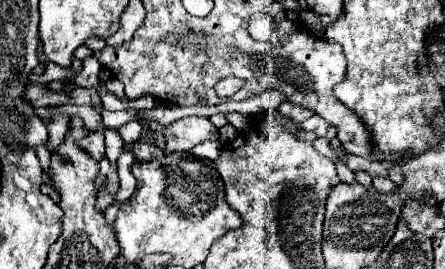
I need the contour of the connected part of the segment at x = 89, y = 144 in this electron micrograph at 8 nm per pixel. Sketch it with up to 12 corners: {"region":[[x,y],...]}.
{"region":[[103,130],[79,140],[95,160],[105,154]]}

